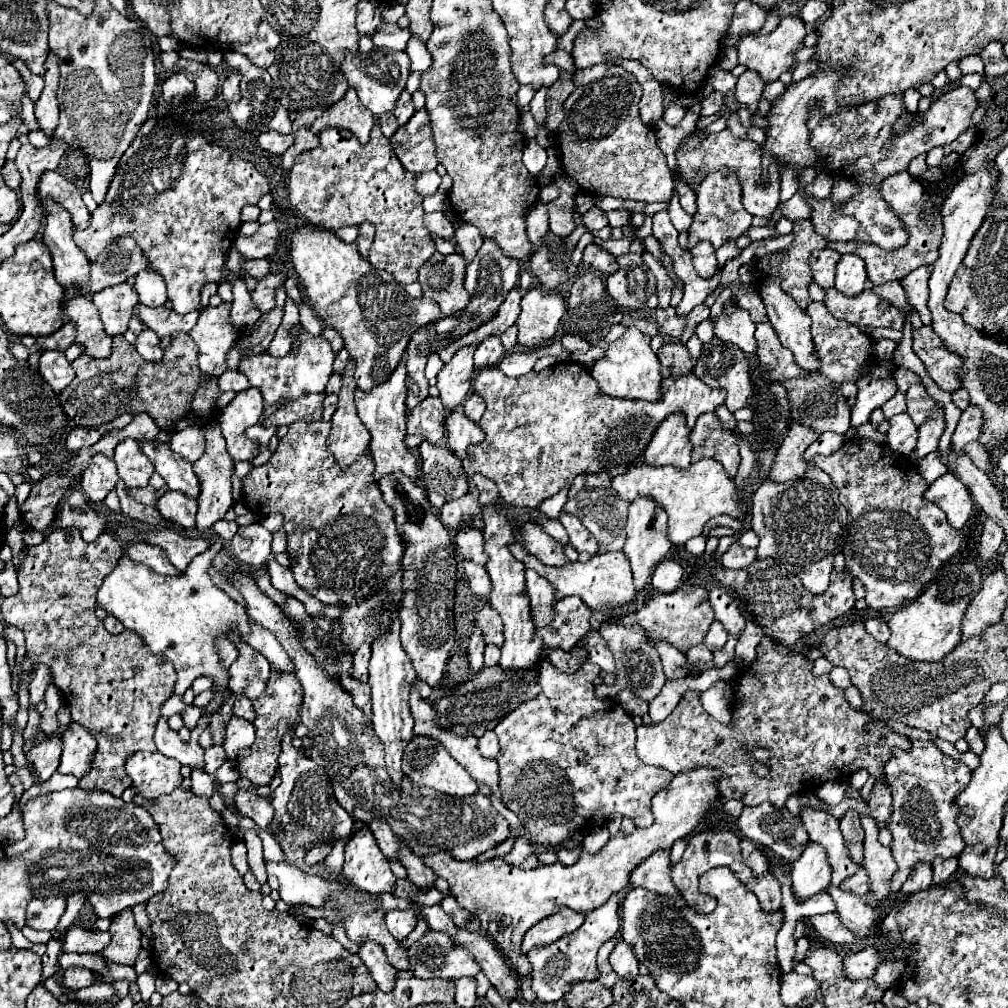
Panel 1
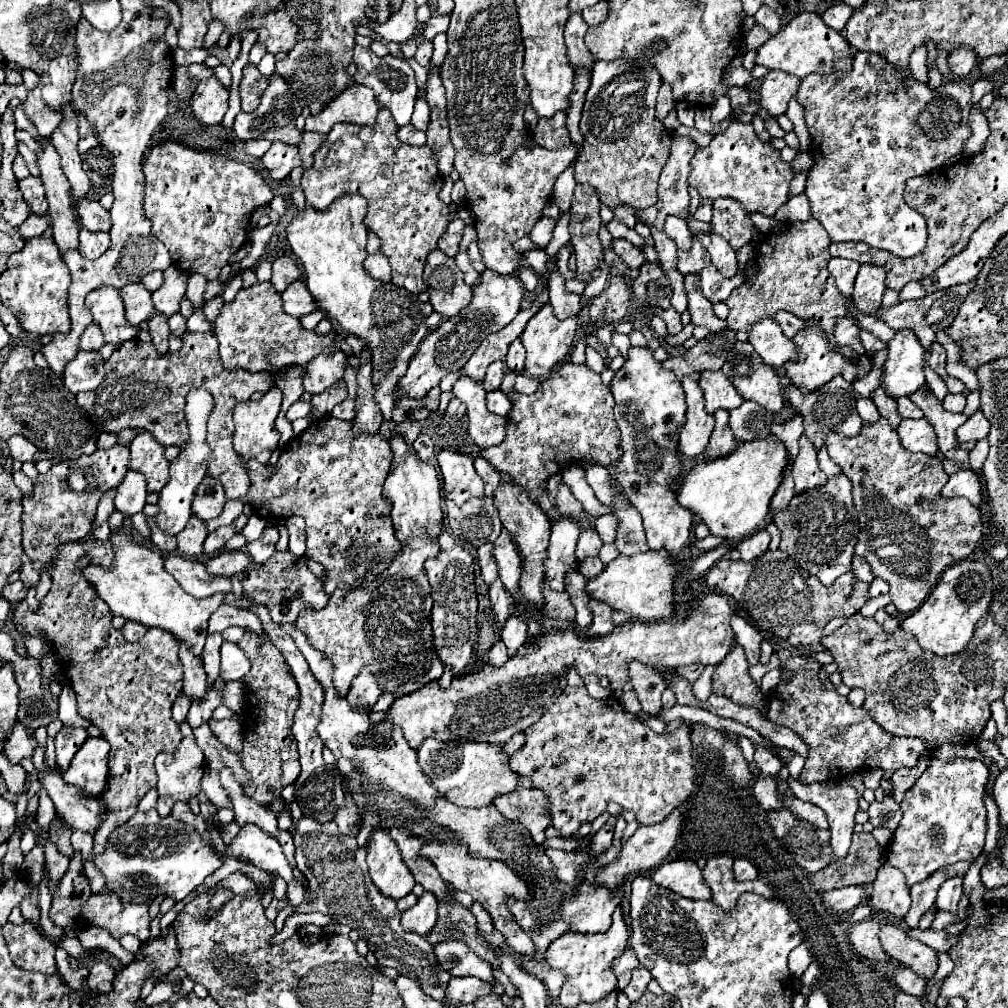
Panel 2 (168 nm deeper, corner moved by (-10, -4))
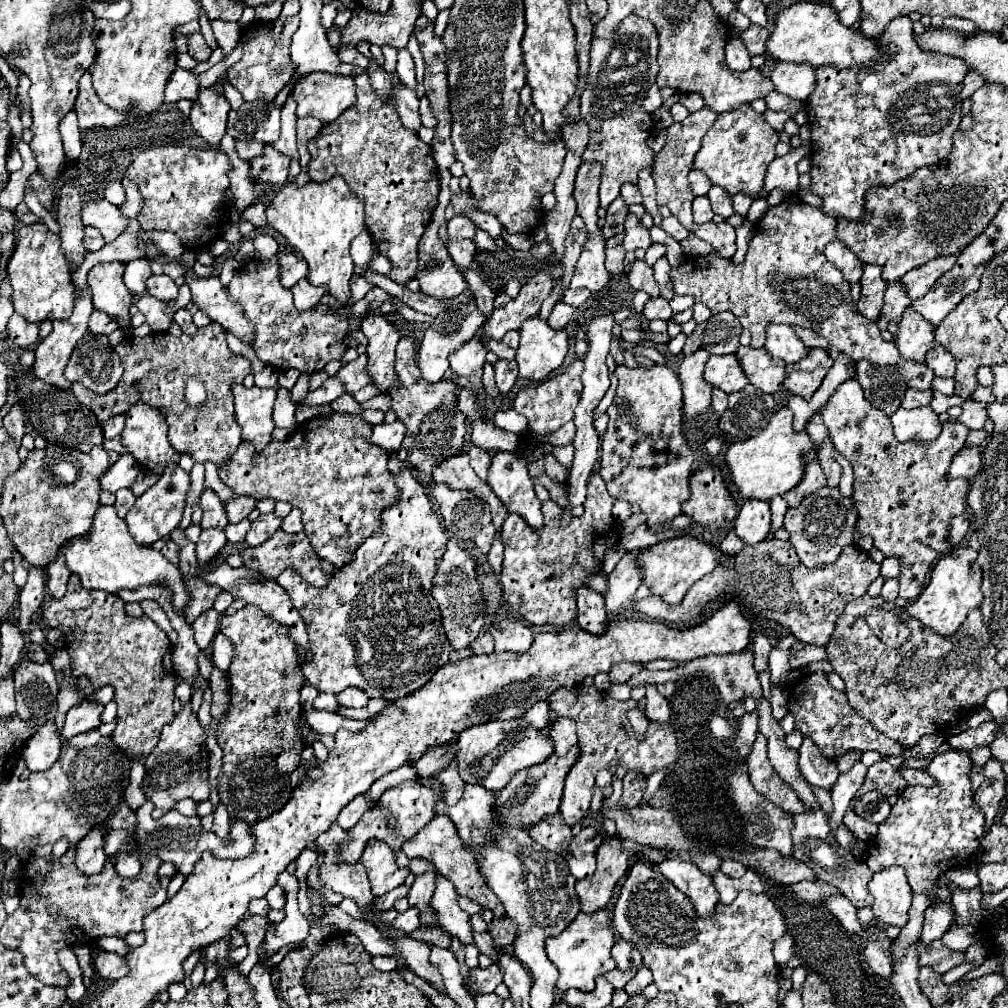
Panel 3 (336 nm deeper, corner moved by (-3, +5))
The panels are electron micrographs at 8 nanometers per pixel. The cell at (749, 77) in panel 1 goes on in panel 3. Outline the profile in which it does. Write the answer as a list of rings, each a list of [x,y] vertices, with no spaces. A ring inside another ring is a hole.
[[[777,63],[771,71],[771,83],[777,93],[791,99],[805,101],[815,89],[815,67],[795,65],[795,63]]]

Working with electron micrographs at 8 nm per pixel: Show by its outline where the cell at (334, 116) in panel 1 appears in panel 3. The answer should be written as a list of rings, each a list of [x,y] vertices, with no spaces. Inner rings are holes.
[[[311,73],[299,79],[293,87],[297,101],[297,117],[315,117],[329,123],[347,107],[355,105],[353,77],[339,77],[331,73]]]

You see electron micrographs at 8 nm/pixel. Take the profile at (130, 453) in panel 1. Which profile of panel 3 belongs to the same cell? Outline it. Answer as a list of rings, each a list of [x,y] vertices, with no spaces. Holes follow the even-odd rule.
[[[137,403],[127,411],[125,429],[121,433],[123,447],[139,465],[153,473],[163,473],[165,463],[179,461],[179,453],[167,441],[167,423],[161,411]]]

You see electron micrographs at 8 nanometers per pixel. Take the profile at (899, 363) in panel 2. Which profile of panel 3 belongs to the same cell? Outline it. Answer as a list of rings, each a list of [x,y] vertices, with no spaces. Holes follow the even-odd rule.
[[[905,309],[899,321],[899,331],[895,335],[895,345],[905,361],[923,363],[925,353],[929,351],[931,345],[935,345],[931,323],[927,325],[917,311]]]

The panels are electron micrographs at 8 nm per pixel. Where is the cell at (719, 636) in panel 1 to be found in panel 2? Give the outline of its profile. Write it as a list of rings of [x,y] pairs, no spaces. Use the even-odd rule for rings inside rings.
[[[738,644],[732,646],[732,652],[716,666],[712,676],[712,692],[718,696],[726,696],[736,704],[754,706],[766,716],[766,696],[762,694],[758,682],[748,674],[748,660]]]

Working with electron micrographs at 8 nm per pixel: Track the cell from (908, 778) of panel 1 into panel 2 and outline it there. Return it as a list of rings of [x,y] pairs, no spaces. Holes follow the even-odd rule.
[[[932,758],[928,770],[906,792],[902,802],[902,822],[894,832],[886,862],[904,872],[906,884],[914,886],[940,868],[960,860],[976,860],[984,850],[986,806],[984,788],[990,770],[980,760],[938,760]]]

